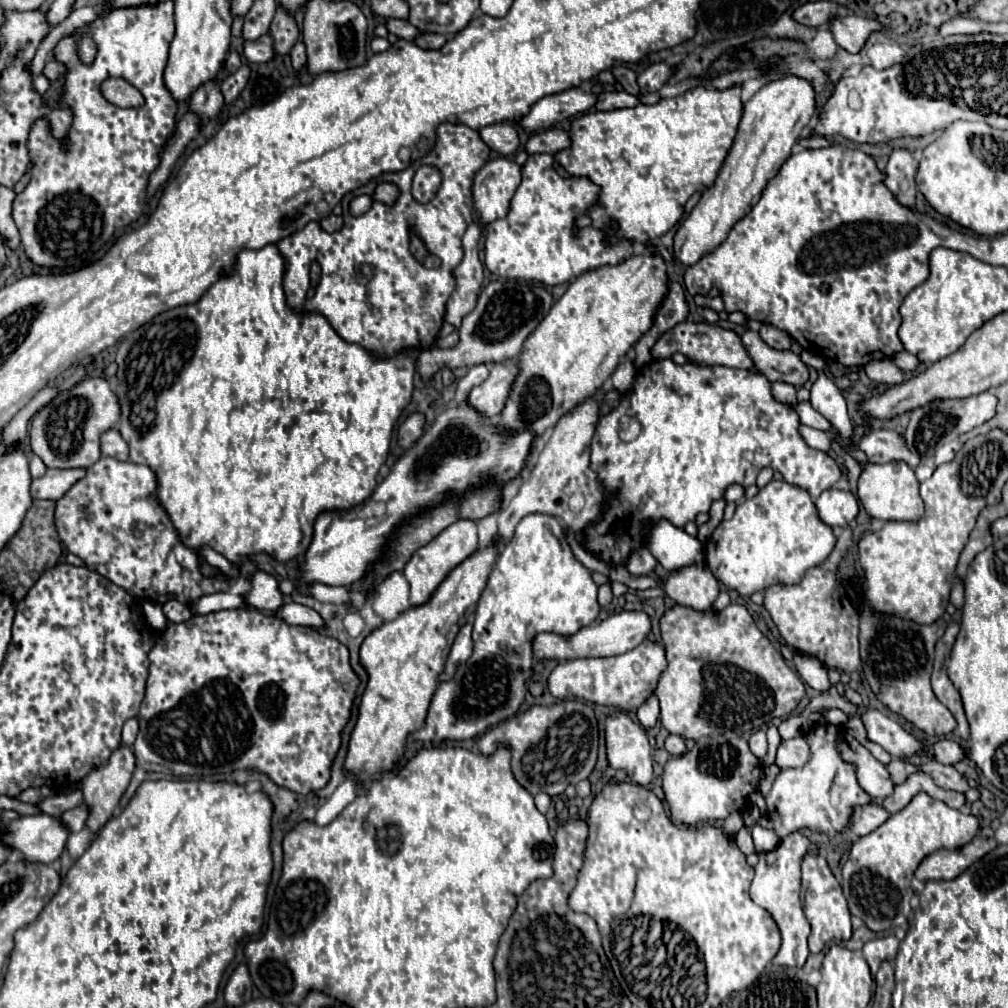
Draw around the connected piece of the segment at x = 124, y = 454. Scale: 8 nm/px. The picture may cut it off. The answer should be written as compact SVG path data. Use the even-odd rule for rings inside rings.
M110 429L102 435L102 455L128 461L128 443L122 439L118 429Z

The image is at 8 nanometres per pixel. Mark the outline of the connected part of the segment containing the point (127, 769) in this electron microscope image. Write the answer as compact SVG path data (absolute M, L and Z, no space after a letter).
M118 747L106 765L94 769L82 779L84 805L88 805L88 829L96 835L112 817L120 797L124 795L132 773L134 755L130 747Z

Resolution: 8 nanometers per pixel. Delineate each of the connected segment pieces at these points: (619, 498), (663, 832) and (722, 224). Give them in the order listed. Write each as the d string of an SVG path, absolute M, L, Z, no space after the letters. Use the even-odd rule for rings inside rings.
M654 359L646 365L646 371L644 367L636 373L636 383L634 383L634 389L630 393L626 393L620 401L620 405L608 413L606 417L602 417L596 425L596 433L592 437L592 455L590 455L590 465L592 465L592 471L596 471L596 475L600 477L600 483L604 485L604 489L608 489L610 497L608 501L604 503L604 513L600 517L600 521L594 521L592 525L588 525L588 529L584 529L584 549L590 551L594 557L602 559L606 565L610 567L618 567L618 565L624 565L630 557L632 551L640 549L642 545L646 545L646 529L652 527L654 523L658 523L660 519L666 519L670 521L672 525L676 525L678 529L682 529L688 521L694 521L698 513L708 513L712 501L720 499L724 495L724 489L732 483L738 483L742 487L748 487L748 485L754 485L756 483L756 475L760 473L760 469L764 467L772 467L774 471L780 471L784 475L784 481L790 483L790 485L796 485L796 487L802 487L804 491L810 493L810 497L818 497L822 491L830 489L840 477L842 477L842 471L840 467L834 463L834 459L830 459L826 453L818 451L818 449L812 449L806 445L806 441L800 437L798 433L798 425L800 425L800 419L798 419L798 413L790 407L790 405L782 405L778 403L772 393L770 393L770 381L756 373L756 371L742 371L742 369L732 369L732 367L722 367L722 365L714 365L714 367L700 367L700 365L692 365L692 363L686 363L686 365L676 365L672 359ZM624 415L630 415L630 417L636 417L640 421L640 435L634 439L634 441L622 441L618 437L618 423L620 423L620 417Z
M608 783L600 795L594 797L588 811L590 835L586 841L584 867L578 873L578 883L568 897L568 905L576 913L590 915L596 923L602 937L602 945L610 962L614 975L621 987L629 987L618 959L612 952L612 923L618 917L650 916L652 919L668 921L688 931L698 945L698 951L704 957L706 965L706 1001L712 1007L718 1007L722 999L730 993L746 989L752 985L764 967L774 959L780 949L780 931L774 919L766 909L758 907L750 895L748 887L754 877L754 869L746 863L744 853L730 841L720 827L714 825L676 827L666 811L662 801L648 789L636 783ZM644 801L650 807L650 819L638 821L634 817L634 803Z
M784 75L772 79L760 87L758 93L744 105L744 115L738 127L736 141L728 153L728 159L714 183L706 189L692 209L692 213L682 221L674 235L674 259L690 267L700 261L700 257L712 253L716 245L728 237L732 225L740 217L748 215L750 209L760 199L766 183L778 173L782 163L788 159L792 145L800 137L800 131L808 125L810 117L816 113L814 87L802 77Z

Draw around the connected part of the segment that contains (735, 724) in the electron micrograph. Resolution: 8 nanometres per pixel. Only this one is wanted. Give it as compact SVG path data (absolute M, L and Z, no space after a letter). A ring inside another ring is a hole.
M674 605L660 621L666 647L666 669L660 675L656 695L660 699L660 723L666 731L684 739L722 735L726 731L752 731L776 717L788 717L806 695L802 679L784 663L780 651L760 633L754 619L742 605L728 605L718 613L700 613Z

